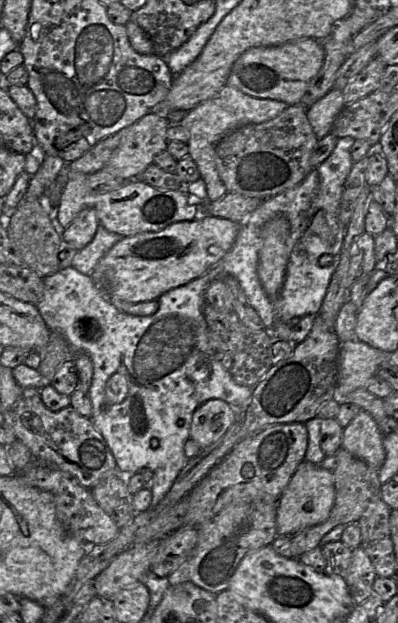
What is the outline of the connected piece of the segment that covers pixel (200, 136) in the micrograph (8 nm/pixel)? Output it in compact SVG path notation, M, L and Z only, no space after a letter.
M225 85L220 92L200 103L187 112L186 116L178 123L189 132L189 156L196 163L200 176L206 184L208 199L215 201L227 193L226 186L222 182L216 166L216 145L231 131L250 124L260 124L274 119L289 105L282 101L272 99L260 99L249 96L239 89Z

